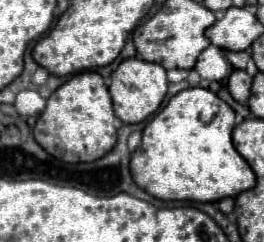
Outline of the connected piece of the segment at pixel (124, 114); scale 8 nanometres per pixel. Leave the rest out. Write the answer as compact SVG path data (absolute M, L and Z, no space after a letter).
M140 58L122 60L120 66L114 70L114 74L110 76L108 90L110 90L110 96L112 96L114 112L122 122L126 122L126 124L142 122L160 108L160 104L166 96L166 90L168 90L166 70L156 62L146 62L146 60L140 60Z

